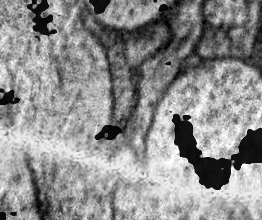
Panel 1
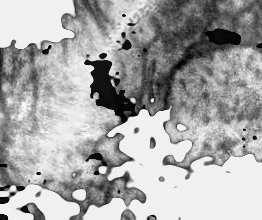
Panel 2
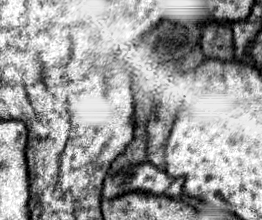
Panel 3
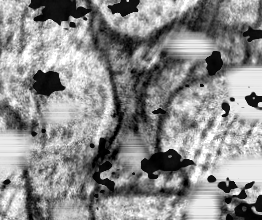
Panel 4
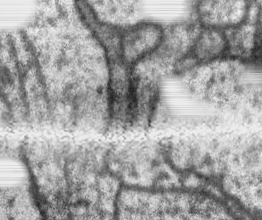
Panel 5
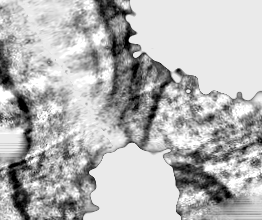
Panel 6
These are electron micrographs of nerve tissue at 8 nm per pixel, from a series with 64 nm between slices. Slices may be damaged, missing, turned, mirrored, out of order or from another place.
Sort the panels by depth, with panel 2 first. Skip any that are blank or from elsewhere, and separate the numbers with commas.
2, 6, 5, 1, 4, 3

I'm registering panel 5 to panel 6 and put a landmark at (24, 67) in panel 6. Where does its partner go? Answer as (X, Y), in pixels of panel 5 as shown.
(14, 61)

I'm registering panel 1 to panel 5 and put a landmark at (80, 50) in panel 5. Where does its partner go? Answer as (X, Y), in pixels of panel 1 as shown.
(82, 49)

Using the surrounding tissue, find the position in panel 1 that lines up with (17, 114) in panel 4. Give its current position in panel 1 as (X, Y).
(8, 112)

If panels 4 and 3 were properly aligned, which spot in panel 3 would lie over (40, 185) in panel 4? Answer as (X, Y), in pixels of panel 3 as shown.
(43, 196)

